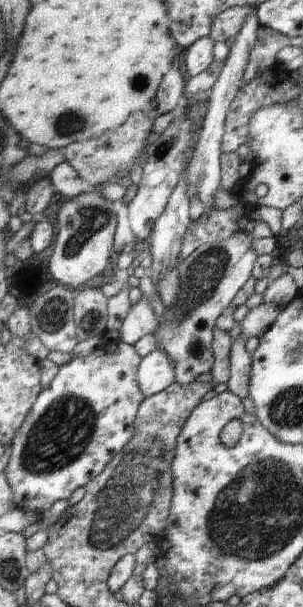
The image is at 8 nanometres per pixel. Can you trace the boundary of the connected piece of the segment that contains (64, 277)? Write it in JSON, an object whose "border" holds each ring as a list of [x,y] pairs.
{"border":[[[97,189],[81,193],[75,199],[67,199],[67,203],[59,209],[57,215],[59,235],[55,239],[53,255],[49,261],[49,271],[53,279],[75,291],[77,287],[85,285],[107,269],[117,231],[117,213],[111,207],[113,201],[109,201]]]}

